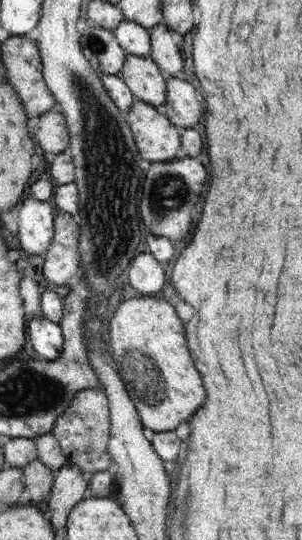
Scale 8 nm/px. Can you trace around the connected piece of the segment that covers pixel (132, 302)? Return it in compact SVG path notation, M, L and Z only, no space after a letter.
M153 297L127 299L113 311L108 334L117 373L135 403L142 424L155 432L150 441L155 453L163 461L176 460L183 445L175 430L203 405L207 391L187 349L183 323L173 304Z

